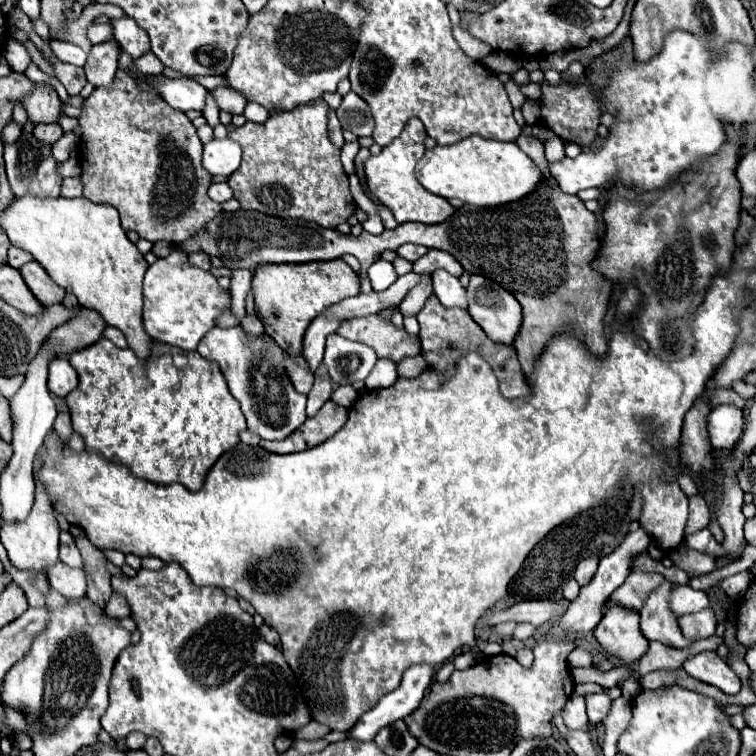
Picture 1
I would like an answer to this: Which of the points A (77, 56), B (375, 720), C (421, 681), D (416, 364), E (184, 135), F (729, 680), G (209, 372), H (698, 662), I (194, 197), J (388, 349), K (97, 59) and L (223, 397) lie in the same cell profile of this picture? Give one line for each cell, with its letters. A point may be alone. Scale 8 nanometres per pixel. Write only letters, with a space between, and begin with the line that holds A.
A
B C
D
E I
F H
G L
J
K

